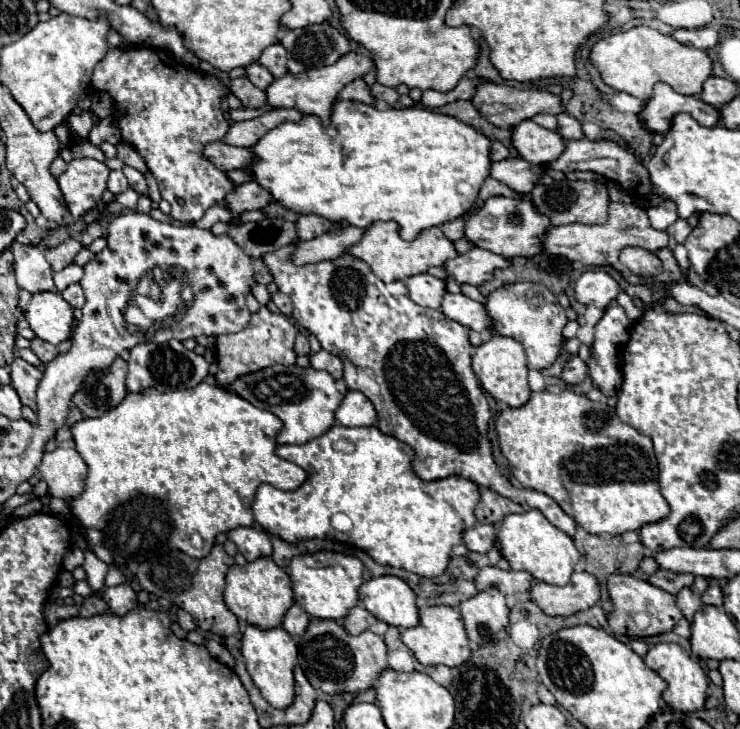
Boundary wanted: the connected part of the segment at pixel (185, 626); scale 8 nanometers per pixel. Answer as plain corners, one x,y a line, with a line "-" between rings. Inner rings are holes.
178,609
177,612
177,622
179,626
186,632
194,631
197,625
195,624
193,618
189,613
184,611
183,609

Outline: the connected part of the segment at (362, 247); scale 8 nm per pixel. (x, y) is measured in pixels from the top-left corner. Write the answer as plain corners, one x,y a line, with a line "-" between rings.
376,221
368,227
362,241
350,247
348,253
366,261
372,267
374,275
380,277
384,283
392,283
398,279
404,281
412,275
426,273
430,267
444,267
444,261
458,255
458,251
454,249
454,243
438,227
422,231
420,237
416,237
414,241
404,241
398,231
400,229
394,221

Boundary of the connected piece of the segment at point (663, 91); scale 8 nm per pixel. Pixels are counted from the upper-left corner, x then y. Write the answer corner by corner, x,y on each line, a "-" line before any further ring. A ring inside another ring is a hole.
668,83
654,85
654,97
646,103
640,117
650,131
666,133
676,113
690,113
704,127
716,127
720,123
720,111
714,105
704,103
696,95
680,95

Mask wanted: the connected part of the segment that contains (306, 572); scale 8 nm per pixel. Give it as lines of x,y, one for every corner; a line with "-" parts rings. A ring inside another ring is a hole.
328,549
296,555
290,563
294,601
312,617
342,621
348,615
348,611
358,605
358,587
364,581
362,571
364,563
354,555
344,555

